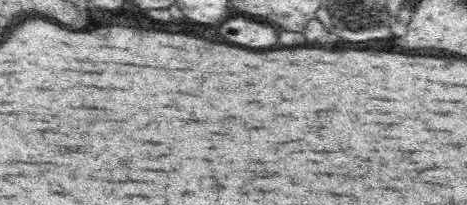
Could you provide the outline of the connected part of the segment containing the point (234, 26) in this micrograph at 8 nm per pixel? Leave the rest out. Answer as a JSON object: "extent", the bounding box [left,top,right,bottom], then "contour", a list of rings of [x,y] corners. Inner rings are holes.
{"extent":[219,17,277,47],"contour":[[[231,17],[219,25],[219,33],[237,45],[245,47],[273,47],[277,45],[277,31],[269,25],[249,21],[247,17]]]}

